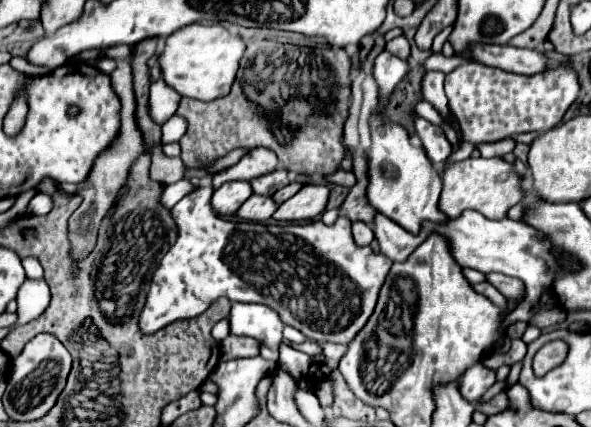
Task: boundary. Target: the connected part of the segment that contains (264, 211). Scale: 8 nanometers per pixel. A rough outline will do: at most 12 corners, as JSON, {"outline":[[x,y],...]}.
{"outline":[[252,194],[240,208],[244,220],[266,222],[278,206],[270,196]]}

